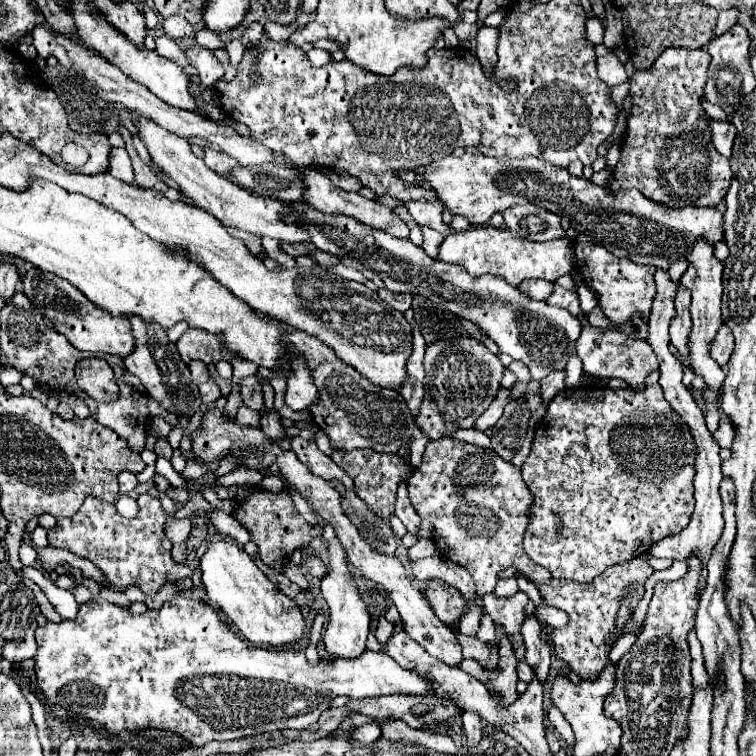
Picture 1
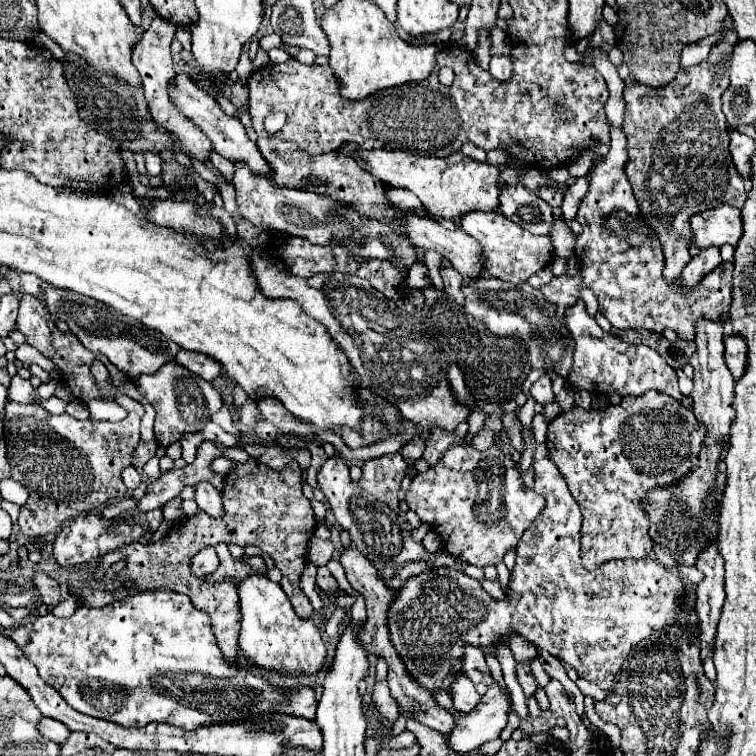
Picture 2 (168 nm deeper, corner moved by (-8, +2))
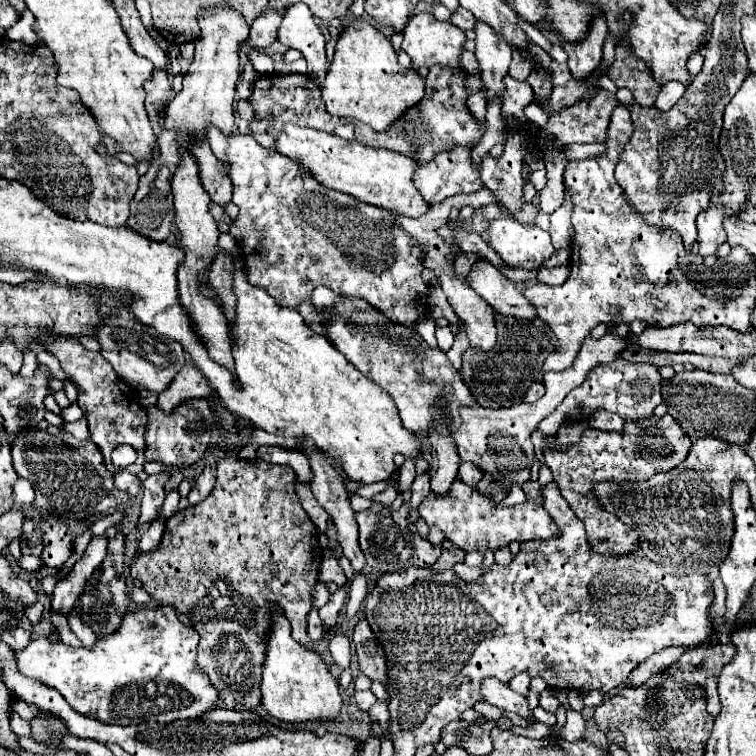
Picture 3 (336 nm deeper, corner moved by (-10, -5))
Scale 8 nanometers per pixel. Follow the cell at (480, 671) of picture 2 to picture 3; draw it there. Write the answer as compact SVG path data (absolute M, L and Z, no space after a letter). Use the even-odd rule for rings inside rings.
M487 678L487 680L483 682L481 692L483 692L483 696L485 696L485 700L487 700L489 704L493 704L493 706L497 706L497 708L501 708L501 710L507 710L507 712L515 712L515 714L523 716L523 718L525 718L527 722L531 722L531 724L535 722L535 716L533 716L533 712L529 710L527 700L525 700L521 694L513 692L509 686L499 684L499 680Z

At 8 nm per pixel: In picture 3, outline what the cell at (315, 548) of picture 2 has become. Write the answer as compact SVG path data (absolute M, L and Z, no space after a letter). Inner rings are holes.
M325 558L325 560L321 562L319 580L321 580L321 582L335 582L337 586L345 586L345 584L347 584L347 576L343 574L343 570L341 570L341 566L337 564L335 558Z

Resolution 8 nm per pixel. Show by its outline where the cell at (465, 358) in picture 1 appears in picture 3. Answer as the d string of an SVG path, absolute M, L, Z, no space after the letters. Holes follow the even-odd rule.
M419 474L415 476L413 484L411 484L411 500L409 500L409 506L413 510L417 510L417 506L421 504L421 500L429 494L429 484L427 484L427 474Z

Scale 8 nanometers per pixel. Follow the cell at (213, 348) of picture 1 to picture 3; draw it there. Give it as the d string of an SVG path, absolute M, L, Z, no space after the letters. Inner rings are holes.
M185 364L179 370L179 374L175 376L175 380L171 382L171 386L159 394L157 408L163 410L165 414L171 414L185 400L207 398L207 396L211 396L211 392L213 392L213 388L205 380L205 376L193 364Z

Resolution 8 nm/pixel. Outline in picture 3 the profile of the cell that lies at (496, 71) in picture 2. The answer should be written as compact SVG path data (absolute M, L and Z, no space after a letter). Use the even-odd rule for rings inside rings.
M507 76L505 80L505 94L501 98L501 114L507 120L519 120L519 122L527 122L527 116L523 114L525 106L529 106L533 102L533 88L527 82L519 82L513 80L511 76Z

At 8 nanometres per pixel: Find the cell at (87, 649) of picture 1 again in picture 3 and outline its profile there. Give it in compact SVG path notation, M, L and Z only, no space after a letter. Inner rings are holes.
M163 606L163 608L141 608L141 610L137 610L137 612L133 612L133 614L127 614L125 620L123 620L123 624L121 624L121 628L119 628L119 632L113 632L113 634L107 636L105 640L97 640L95 648L91 648L91 650L87 650L87 648L83 648L83 646L81 646L81 648L71 648L71 646L65 646L63 642L51 644L51 642L47 640L47 636L43 636L43 638L31 640L27 648L15 650L15 662L17 662L17 668L19 668L19 672L21 672L23 676L33 678L33 680L39 680L39 682L45 684L45 686L51 686L51 688L59 690L61 696L69 702L69 706L71 706L73 710L77 710L79 714L83 714L83 716L93 716L93 718L103 720L105 724L119 724L119 726L141 724L141 722L169 724L169 722L173 722L173 720L177 720L177 718L201 716L203 712L215 708L215 696L217 696L217 692L211 688L211 684L207 684L207 678L203 676L203 672L197 670L197 664L195 664L195 656L197 656L197 650L195 650L195 648L197 648L197 642L199 642L199 634L197 634L195 630L191 630L191 628L179 624L179 620L177 620L177 616L175 616L175 610L173 610L171 606Z

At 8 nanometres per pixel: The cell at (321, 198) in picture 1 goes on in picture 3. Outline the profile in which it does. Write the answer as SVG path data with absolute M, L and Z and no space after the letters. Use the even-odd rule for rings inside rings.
M491 262L475 264L475 272L471 272L467 282L495 312L521 320L537 318L535 306Z

